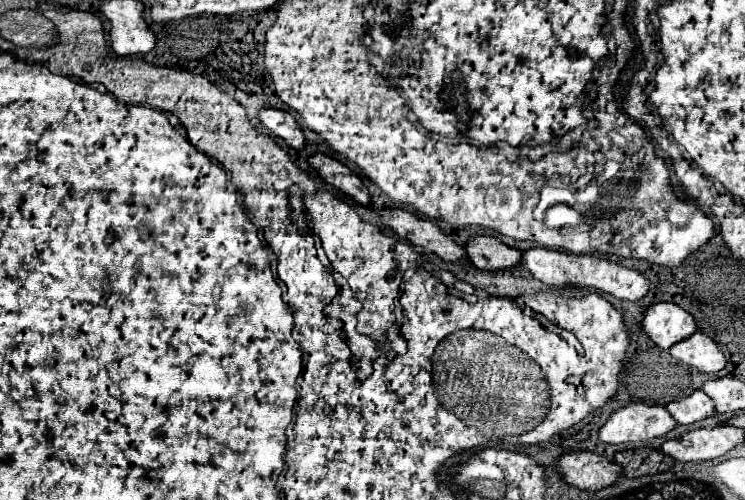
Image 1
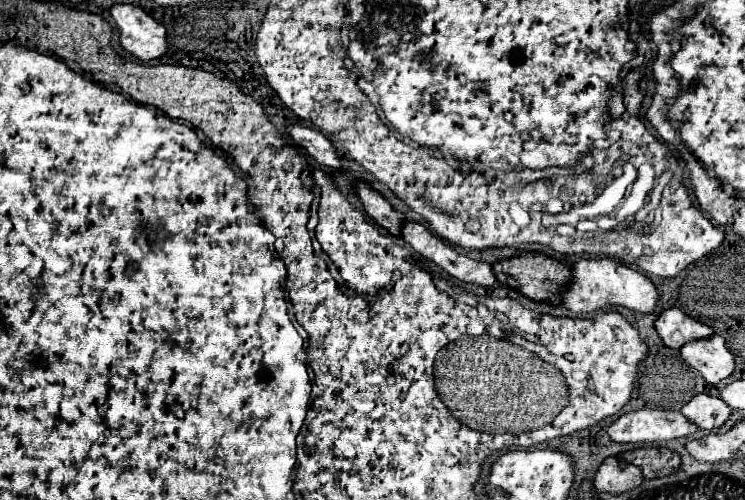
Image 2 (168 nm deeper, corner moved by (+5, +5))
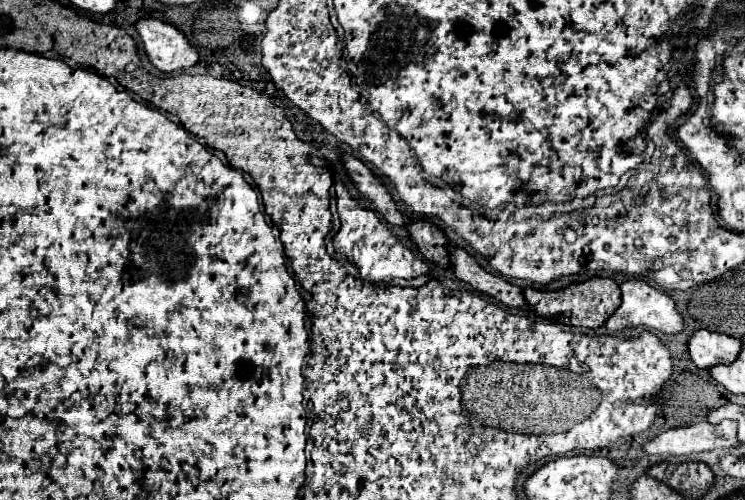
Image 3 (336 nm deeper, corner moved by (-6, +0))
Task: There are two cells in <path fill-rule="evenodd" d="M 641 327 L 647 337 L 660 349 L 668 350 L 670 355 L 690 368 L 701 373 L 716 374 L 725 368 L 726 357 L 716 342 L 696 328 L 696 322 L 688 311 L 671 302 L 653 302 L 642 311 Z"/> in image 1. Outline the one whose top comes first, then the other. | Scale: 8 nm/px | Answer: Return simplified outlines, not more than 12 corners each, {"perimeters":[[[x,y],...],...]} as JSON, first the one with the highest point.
{"perimeters":[[[671,302],[642,311],[641,327],[665,350],[697,329]],[[697,329],[669,347],[675,359],[701,373],[716,374],[726,357]]]}

